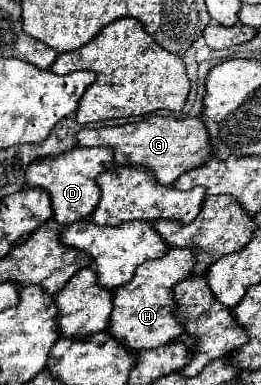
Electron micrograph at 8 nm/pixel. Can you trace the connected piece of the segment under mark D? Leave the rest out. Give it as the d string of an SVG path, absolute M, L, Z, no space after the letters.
M75 147L59 157L47 157L31 163L25 171L29 187L41 187L49 191L53 205L53 219L61 225L69 225L89 217L101 197L95 177L113 165L113 149L109 147Z

